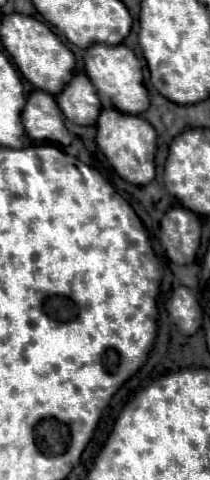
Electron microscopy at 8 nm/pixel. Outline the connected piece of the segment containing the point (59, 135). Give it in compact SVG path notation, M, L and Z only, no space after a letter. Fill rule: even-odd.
M36 89L30 93L22 111L22 123L26 133L36 141L48 141L62 147L68 147L72 141L56 99L46 91Z

